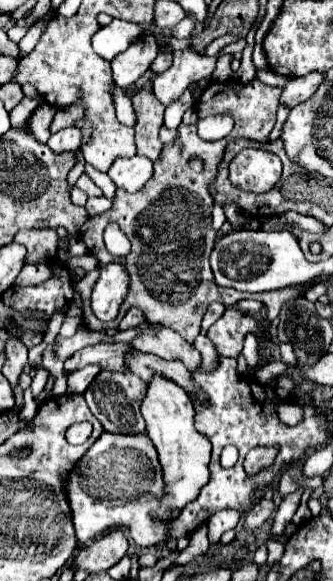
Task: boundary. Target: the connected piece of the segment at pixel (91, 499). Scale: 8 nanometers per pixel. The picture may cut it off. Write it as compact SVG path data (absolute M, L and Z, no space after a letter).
M101 434L85 452L85 458L81 458L69 472L65 494L69 494L73 526L77 530L77 542L81 544L121 526L131 532L133 542L141 548L157 546L167 538L167 526L161 526L161 522L153 520L149 514L159 508L159 498L163 496L163 472L157 450L147 436Z

